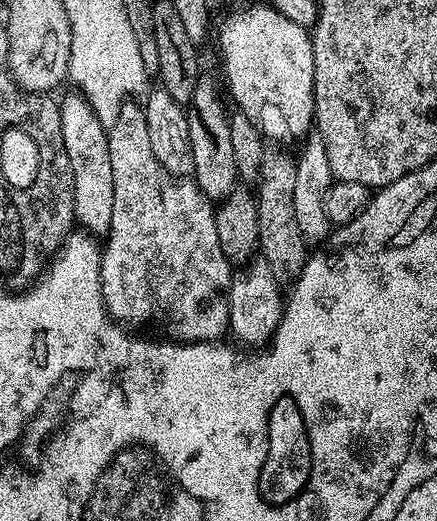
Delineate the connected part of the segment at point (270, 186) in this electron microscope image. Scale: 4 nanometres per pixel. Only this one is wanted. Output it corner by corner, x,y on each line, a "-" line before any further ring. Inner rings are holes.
268,150
261,161
255,196
259,222
258,254
269,265
269,269
273,269
273,277
279,279
283,285
295,282
295,278
307,264
309,254
309,244
303,238
301,225
297,225
297,213
293,209
295,182
297,182
295,159
283,151

